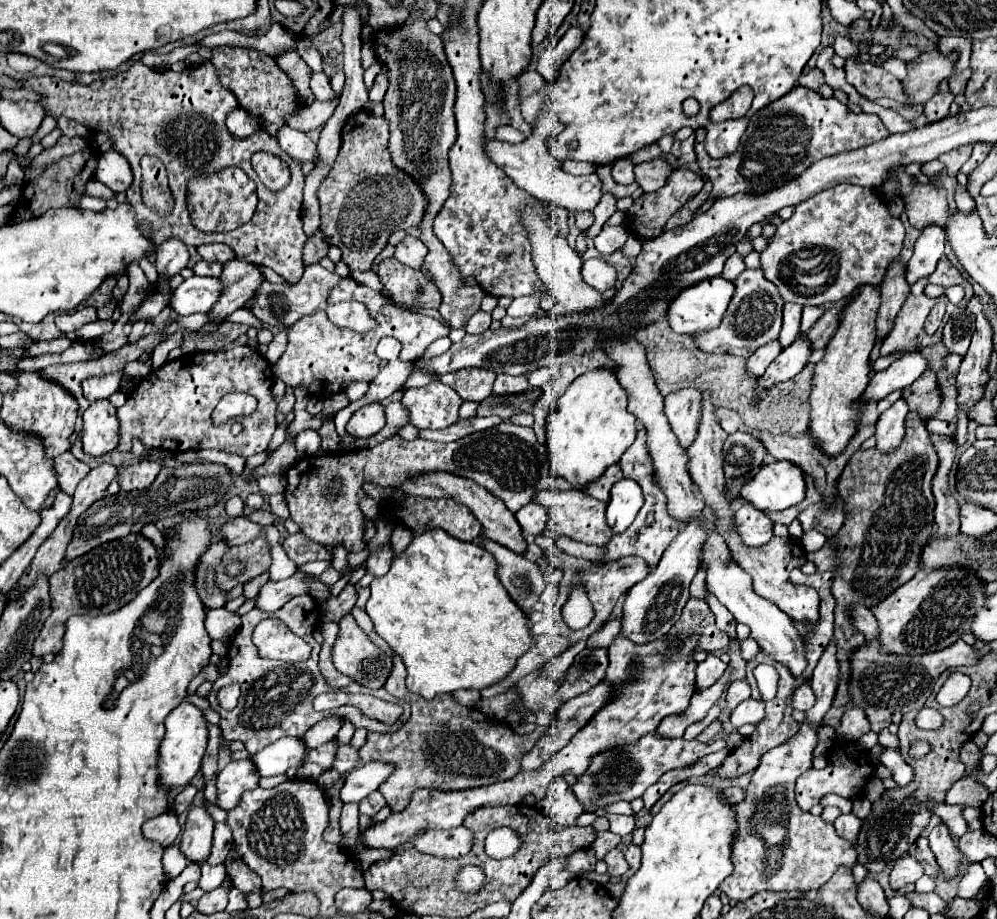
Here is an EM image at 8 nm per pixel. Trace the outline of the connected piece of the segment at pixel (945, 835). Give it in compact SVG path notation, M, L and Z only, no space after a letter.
M944 822L936 824L936 828L932 828L928 840L930 840L930 848L932 848L932 852L936 854L936 860L938 860L940 868L942 868L942 872L944 872L946 876L958 874L958 872L960 872L960 864L964 862L964 860L962 860L964 856L962 856L960 850L956 848L956 844L954 844L954 840L952 840L952 836L950 836L948 826L946 826Z

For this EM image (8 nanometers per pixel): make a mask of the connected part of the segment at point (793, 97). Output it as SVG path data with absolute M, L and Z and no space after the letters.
M804 86L792 88L786 96L772 102L770 106L758 110L750 120L746 134L742 136L740 150L730 158L714 160L704 150L706 130L696 130L696 156L702 174L714 184L710 198L726 198L738 192L760 194L770 188L786 184L790 178L798 178L814 162L836 156L846 150L864 148L868 144L888 138L890 132L876 114L854 114L848 106L840 104L836 98L822 98L818 92Z

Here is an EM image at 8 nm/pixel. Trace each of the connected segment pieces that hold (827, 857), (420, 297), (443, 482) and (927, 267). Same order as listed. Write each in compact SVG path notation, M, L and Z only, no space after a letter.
M830 642L810 680L816 704L806 710L806 718L794 738L762 756L760 766L746 788L746 800L736 804L740 834L734 844L734 874L720 886L732 900L746 900L760 890L816 890L832 878L840 864L852 866L856 862L854 846L844 838L838 838L832 824L824 822L820 816L802 812L794 802L796 778L812 768L812 752L818 744L816 728L834 702L838 682L840 664L836 658L836 644Z
M388 258L378 264L378 276L384 284L384 290L398 306L438 310L442 294L424 278L420 270L412 270L400 264L396 258Z
M424 474L422 478L410 480L406 482L402 488L402 492L410 494L410 496L424 496L424 498L452 498L458 504L464 504L472 510L472 514L480 520L482 524L484 538L498 542L500 546L510 548L512 552L522 554L526 550L526 540L522 536L522 528L516 522L516 516L506 508L506 504L492 496L490 492L486 492L486 488L478 486L476 482L470 482L468 478L458 478L454 474Z
M930 224L922 230L920 238L914 244L914 256L908 262L906 280L910 284L936 270L936 264L944 254L944 242L946 242L946 230L942 226Z

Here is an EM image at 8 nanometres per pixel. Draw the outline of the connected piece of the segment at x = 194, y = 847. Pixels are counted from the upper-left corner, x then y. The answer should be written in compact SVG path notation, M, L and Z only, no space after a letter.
M200 806L192 808L188 812L186 828L180 840L182 854L192 862L204 862L210 854L212 830L214 830L214 820L210 818L210 814Z

